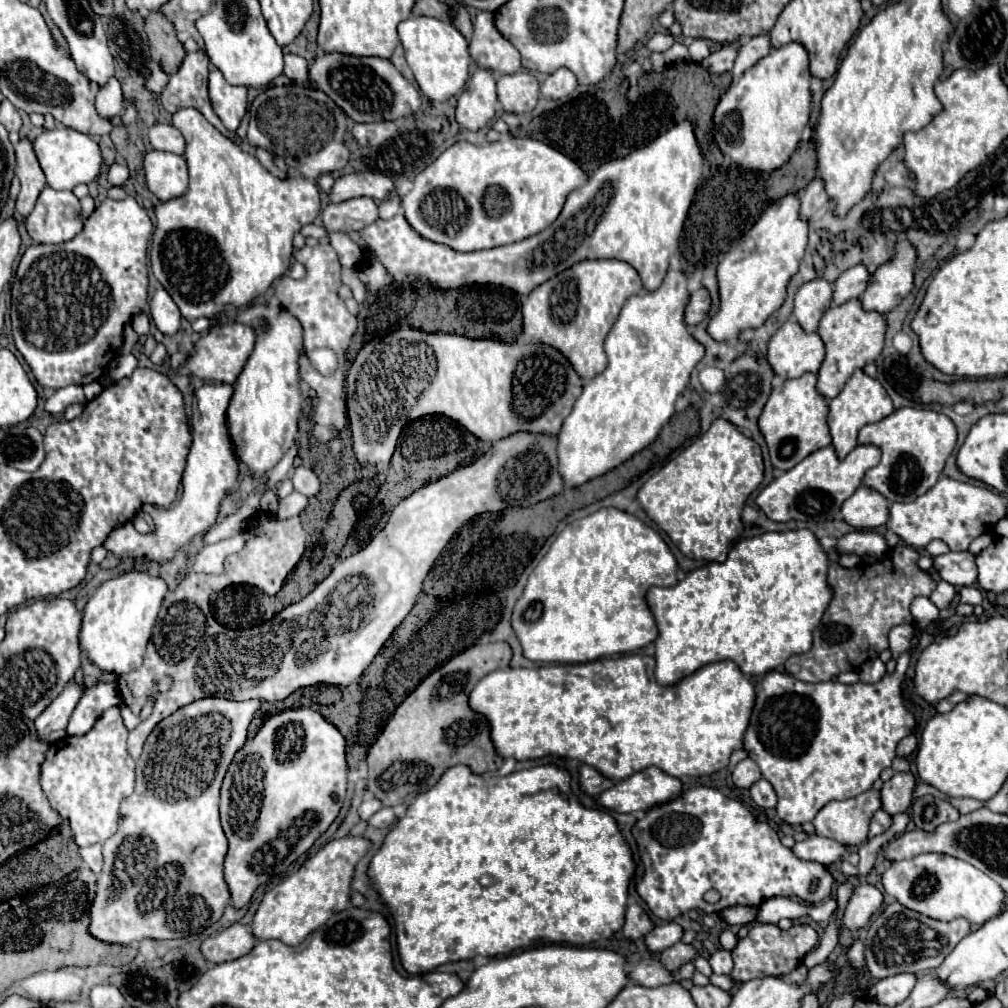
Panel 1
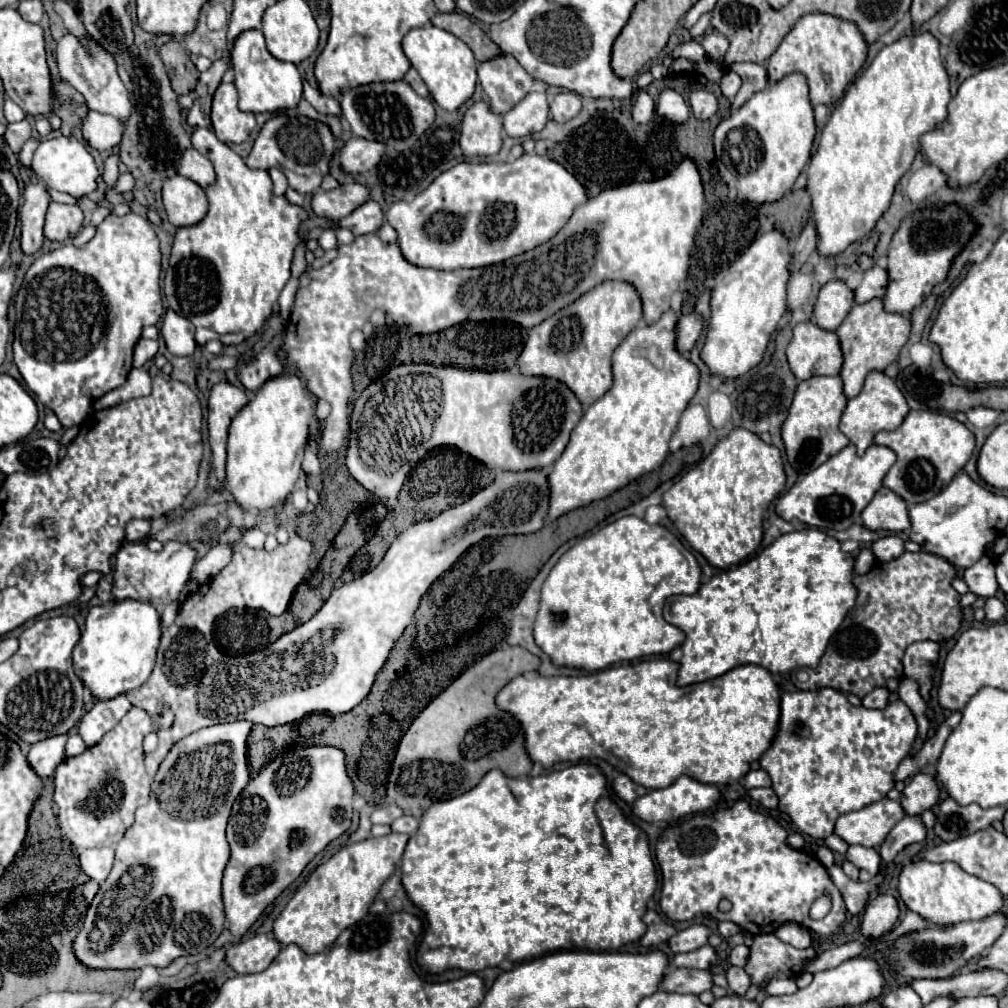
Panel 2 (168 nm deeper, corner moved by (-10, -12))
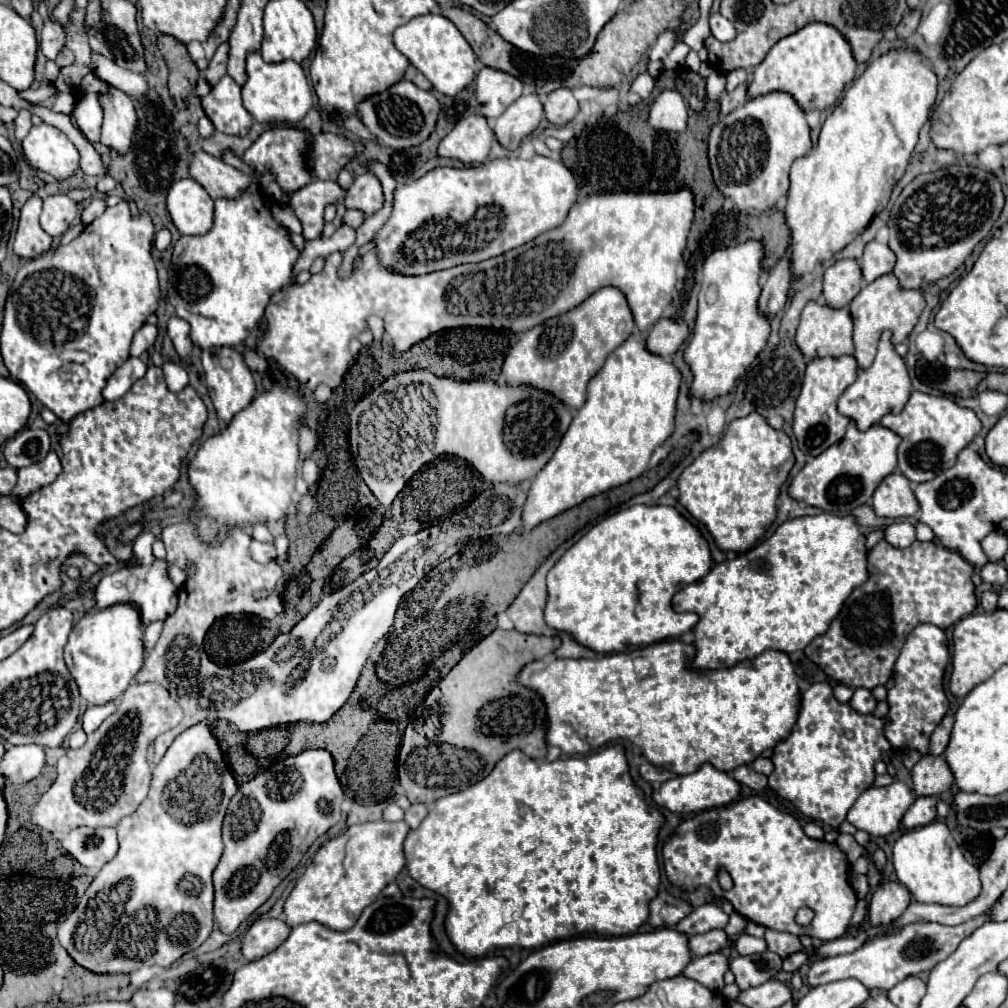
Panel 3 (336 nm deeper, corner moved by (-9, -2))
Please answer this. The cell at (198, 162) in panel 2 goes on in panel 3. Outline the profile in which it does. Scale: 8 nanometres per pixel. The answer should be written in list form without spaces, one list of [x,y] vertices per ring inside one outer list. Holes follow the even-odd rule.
[[[206,151],[194,153],[190,161],[190,177],[196,179],[210,193],[212,199],[238,197],[252,181],[258,181],[212,157]]]

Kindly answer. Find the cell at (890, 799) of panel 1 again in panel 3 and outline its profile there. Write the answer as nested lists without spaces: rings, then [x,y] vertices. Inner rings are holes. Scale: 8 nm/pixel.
[[[924,755],[912,769],[912,789],[918,797],[934,797],[950,789],[954,777],[946,759]]]

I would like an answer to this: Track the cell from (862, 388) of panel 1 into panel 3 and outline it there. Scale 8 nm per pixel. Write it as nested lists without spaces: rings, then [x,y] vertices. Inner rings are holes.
[[[884,331],[878,343],[878,353],[876,353],[874,363],[866,371],[860,371],[856,381],[842,393],[842,397],[838,399],[838,411],[844,417],[852,419],[860,431],[866,431],[872,425],[876,425],[886,413],[900,413],[910,393],[912,393],[912,387],[910,387],[906,363],[900,355],[896,355],[890,343],[890,333]]]

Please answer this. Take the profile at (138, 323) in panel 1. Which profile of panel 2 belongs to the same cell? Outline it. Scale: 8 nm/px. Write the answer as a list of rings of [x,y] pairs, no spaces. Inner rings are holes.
[[[139,339],[139,343],[135,345],[135,355],[133,355],[133,367],[143,367],[145,361],[153,359],[157,353],[157,341],[153,339]]]

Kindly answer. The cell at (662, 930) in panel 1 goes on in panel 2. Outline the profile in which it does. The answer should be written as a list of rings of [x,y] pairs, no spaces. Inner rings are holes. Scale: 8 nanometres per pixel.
[[[691,925],[683,931],[679,931],[675,937],[669,939],[669,947],[673,953],[687,953],[703,947],[711,935],[711,929],[707,925]]]

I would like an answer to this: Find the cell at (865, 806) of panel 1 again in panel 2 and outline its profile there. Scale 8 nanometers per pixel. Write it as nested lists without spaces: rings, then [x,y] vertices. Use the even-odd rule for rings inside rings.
[[[885,797],[879,803],[851,811],[851,815],[843,815],[843,819],[839,819],[839,823],[835,825],[835,833],[849,845],[879,847],[893,825],[903,817],[905,811],[901,803]]]

